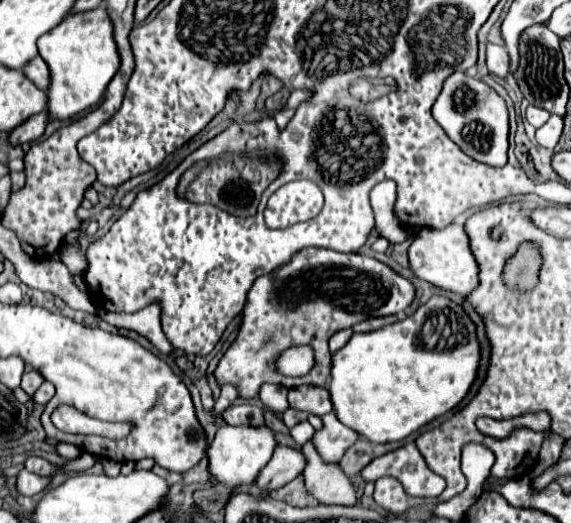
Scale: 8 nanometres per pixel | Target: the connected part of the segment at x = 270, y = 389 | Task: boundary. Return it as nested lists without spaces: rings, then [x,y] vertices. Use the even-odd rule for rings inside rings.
[[[262,384],[260,392],[258,392],[258,398],[264,404],[264,408],[268,408],[272,412],[284,412],[288,408],[286,392],[288,392],[288,388],[284,388],[284,386]]]

